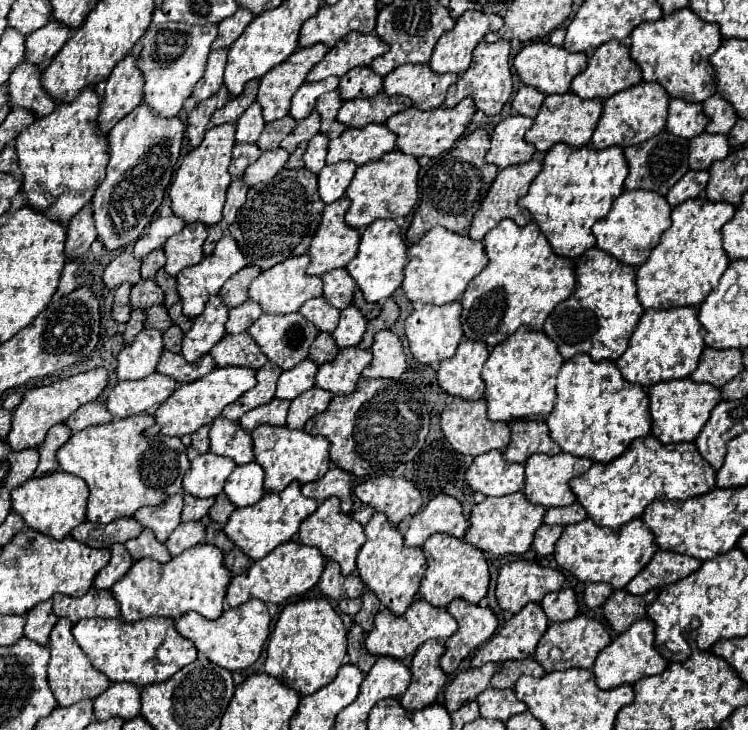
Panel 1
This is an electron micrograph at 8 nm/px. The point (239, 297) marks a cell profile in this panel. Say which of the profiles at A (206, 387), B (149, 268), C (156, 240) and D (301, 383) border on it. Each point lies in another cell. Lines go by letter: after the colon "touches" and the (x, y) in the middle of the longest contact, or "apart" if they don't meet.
A: apart
B: apart
C: apart
D: apart

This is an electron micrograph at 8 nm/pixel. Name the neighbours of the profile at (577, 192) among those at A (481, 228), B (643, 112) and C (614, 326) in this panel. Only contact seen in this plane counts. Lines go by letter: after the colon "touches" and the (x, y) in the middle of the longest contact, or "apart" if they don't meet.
A: touches (527, 193)
B: touches (606, 148)
C: touches (584, 252)

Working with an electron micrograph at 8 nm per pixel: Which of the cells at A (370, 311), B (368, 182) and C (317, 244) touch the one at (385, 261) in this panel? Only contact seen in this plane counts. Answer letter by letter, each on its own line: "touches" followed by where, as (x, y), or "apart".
A: touches (366, 298)
B: touches (375, 219)
C: touches (357, 249)

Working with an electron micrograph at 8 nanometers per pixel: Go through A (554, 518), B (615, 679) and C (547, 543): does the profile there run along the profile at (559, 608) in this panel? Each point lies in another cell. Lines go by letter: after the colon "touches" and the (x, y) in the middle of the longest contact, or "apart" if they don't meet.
A: apart
B: apart
C: apart

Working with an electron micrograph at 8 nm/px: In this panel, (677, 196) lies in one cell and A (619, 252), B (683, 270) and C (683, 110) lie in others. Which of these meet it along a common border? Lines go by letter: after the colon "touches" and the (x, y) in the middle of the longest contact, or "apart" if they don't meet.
A: touches (668, 202)
B: touches (688, 199)
C: apart

